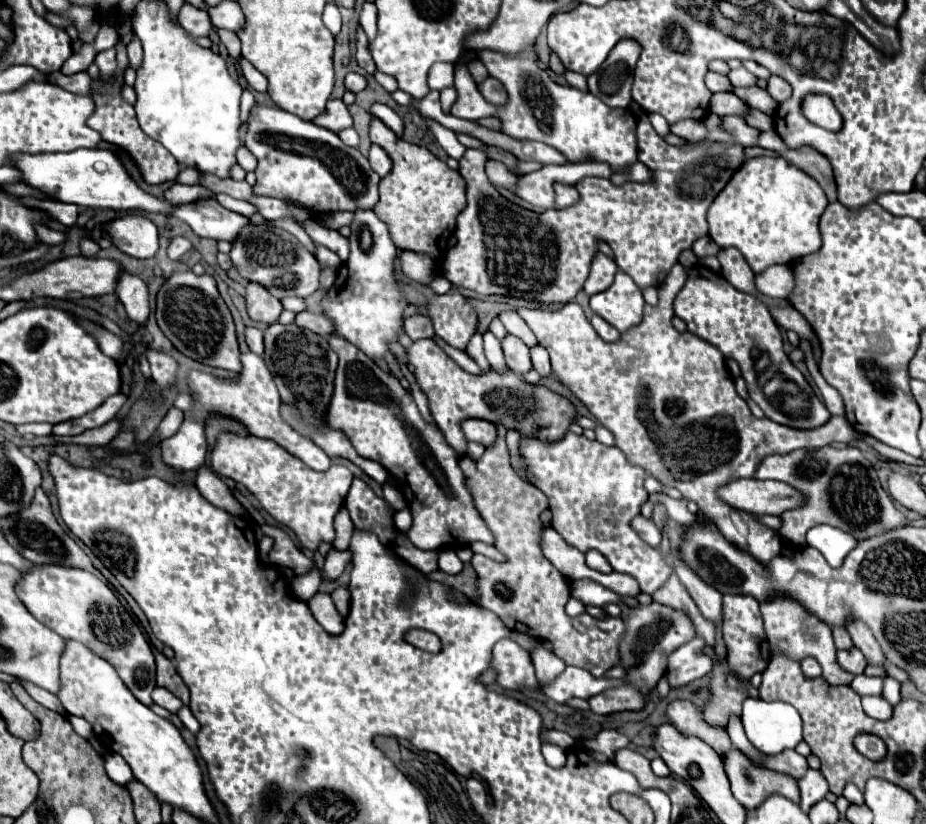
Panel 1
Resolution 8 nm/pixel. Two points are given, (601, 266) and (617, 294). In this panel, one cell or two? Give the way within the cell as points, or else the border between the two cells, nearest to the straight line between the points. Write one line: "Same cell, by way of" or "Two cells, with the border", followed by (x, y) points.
Two cells, with the border (587, 297), (609, 289), (619, 270)

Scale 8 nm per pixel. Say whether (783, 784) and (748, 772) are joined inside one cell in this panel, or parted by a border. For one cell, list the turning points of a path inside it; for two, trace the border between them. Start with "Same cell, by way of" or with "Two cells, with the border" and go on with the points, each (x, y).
Same cell, by way of (766, 775)

